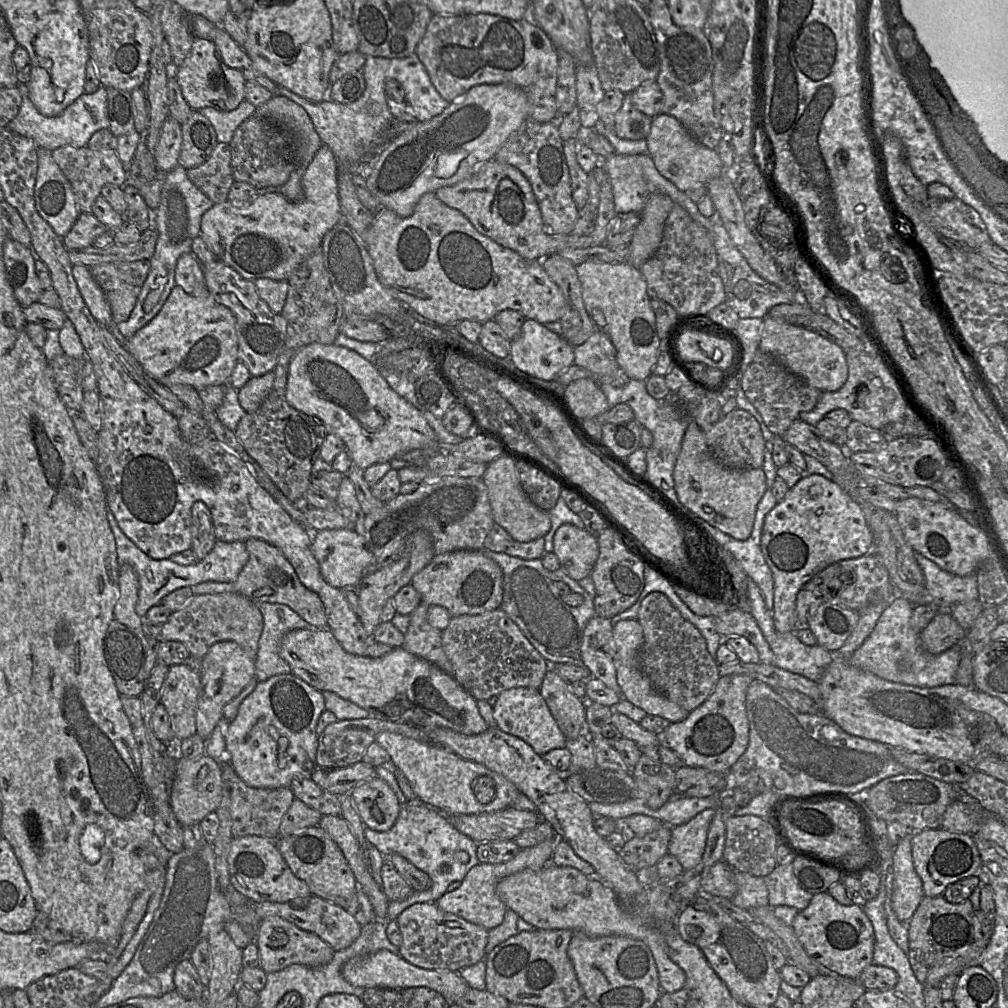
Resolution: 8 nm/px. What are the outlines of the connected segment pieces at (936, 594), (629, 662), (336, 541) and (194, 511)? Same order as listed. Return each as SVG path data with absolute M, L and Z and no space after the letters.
M915 552L925 579L925 593L916 605L935 604L940 610L978 599L976 575L958 576L941 569L933 561Z
M622 620L613 625L617 683L622 696L649 715L660 716L671 723L683 721L690 712L654 690L649 678L640 667L639 651L644 641L643 628L637 620Z
M352 527L325 529L312 534L311 551L317 560L323 579L334 588L356 588L373 561L365 539Z
M201 501L191 509L191 548L198 560L202 560L216 543L211 513Z

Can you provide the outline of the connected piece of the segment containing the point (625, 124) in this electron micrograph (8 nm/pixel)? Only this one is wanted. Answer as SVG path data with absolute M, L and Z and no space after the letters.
M625 94L622 105L615 114L613 131L625 140L643 140L650 132L652 118L637 110L632 105L630 94Z

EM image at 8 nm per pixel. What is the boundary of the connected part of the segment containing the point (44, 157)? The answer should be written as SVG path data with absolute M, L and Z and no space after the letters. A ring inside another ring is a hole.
M37 148L38 169L34 186L39 215L63 238L81 213L70 182L53 160L51 151Z

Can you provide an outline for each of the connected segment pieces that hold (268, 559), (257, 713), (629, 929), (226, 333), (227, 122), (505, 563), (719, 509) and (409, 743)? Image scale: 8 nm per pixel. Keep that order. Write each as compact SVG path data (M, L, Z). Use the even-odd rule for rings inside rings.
M249 538L243 542L248 561L236 580L232 582L203 582L191 586L194 595L238 593L253 602L284 604L295 611L304 621L315 628L327 628L325 608L318 594L307 589L299 580L295 569L281 550L264 540Z
M292 673L275 675L259 682L255 690L242 701L235 720L229 724L225 736L226 759L237 775L253 788L290 787L294 779L310 778L315 767L318 768L316 766L317 723L324 710L325 700L322 692Z
M548 864L540 870L525 869L503 878L496 886L496 893L508 909L537 929L569 929L588 937L619 935L641 940L652 952L662 992L673 993L683 989L686 974L669 958L661 935L627 914L614 891L596 873L589 876L592 877L573 867Z
M175 285L158 314L128 339L126 349L148 375L165 387L187 384L199 390L210 385L226 384L238 362L236 319L231 310L218 304L211 294L193 297Z
M245 99L232 111L219 111L212 107L204 107L198 111L207 117L213 125L217 141L230 144L235 130L243 121L255 114L256 108Z
M485 548L481 551L502 569L503 595L500 608L517 624L540 655L549 665L573 664L584 667L580 645L588 621L596 616L593 598L562 569L556 571L545 569L541 559L524 560ZM554 582L564 582L573 593L583 597L583 603L576 607L564 603Z
M690 420L684 433L673 471L676 494L681 503L697 516L737 540L746 540L752 532L756 508L766 490L766 476L762 468L732 469L719 463L710 451L704 432Z
M385 731L377 735L376 742L388 752L392 766L408 779L417 798L446 815L497 812L514 805L520 792L502 775L482 764L465 760L430 741L420 741ZM479 776L488 776L495 782L496 795L490 803L479 803L473 793L472 783Z

